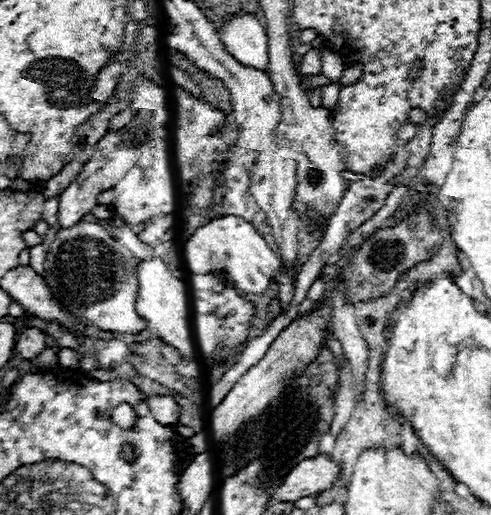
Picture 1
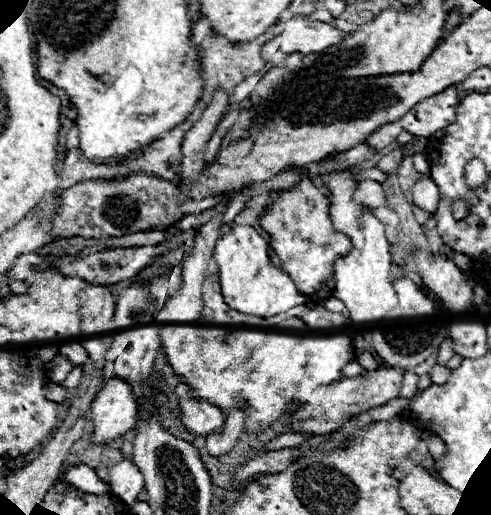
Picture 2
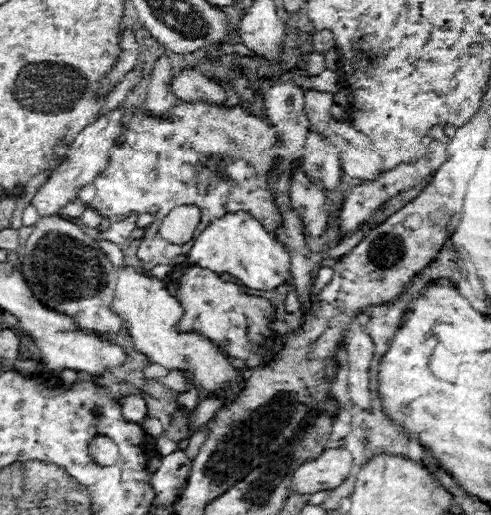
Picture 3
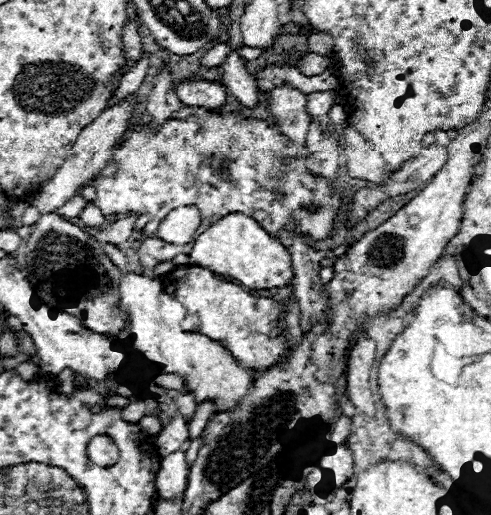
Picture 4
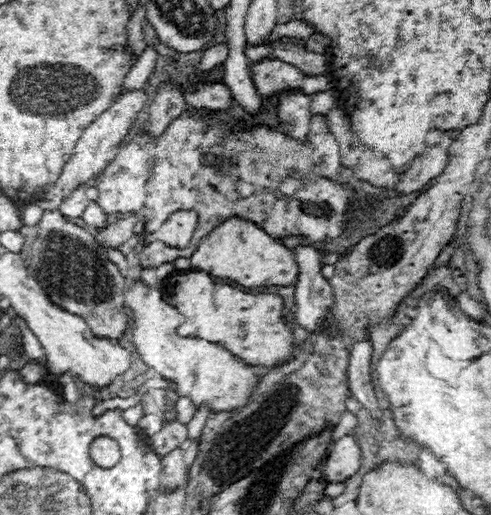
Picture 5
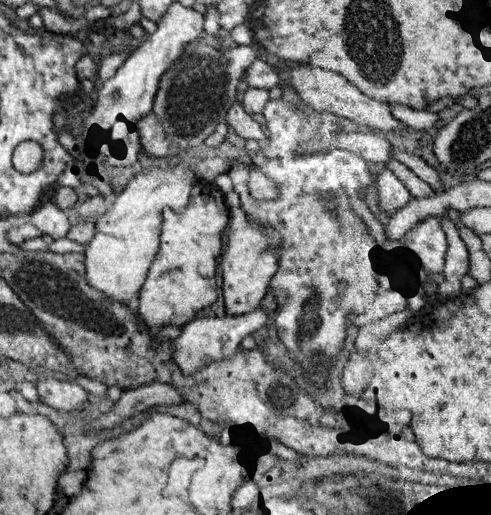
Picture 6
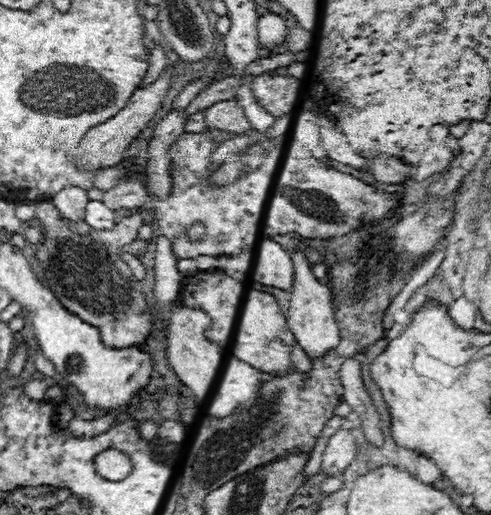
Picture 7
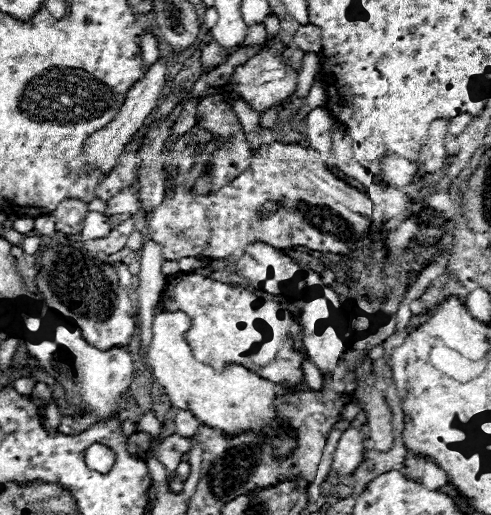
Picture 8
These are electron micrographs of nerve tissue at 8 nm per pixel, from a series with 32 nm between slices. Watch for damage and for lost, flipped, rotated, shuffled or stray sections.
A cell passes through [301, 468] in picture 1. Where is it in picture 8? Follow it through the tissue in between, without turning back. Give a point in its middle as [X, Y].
[347, 459]

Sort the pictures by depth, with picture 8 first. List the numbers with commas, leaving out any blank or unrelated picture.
8, 7, 6, 5, 4, 3, 2, 1

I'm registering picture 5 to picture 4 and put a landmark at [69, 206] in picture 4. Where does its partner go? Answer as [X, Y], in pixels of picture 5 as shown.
[72, 206]

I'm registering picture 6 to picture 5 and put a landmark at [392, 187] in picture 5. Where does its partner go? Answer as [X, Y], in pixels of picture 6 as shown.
[346, 384]

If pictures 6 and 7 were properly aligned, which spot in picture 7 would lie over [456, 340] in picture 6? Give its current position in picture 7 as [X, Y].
[358, 76]

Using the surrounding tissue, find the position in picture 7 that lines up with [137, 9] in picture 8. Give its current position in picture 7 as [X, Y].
[145, 11]

